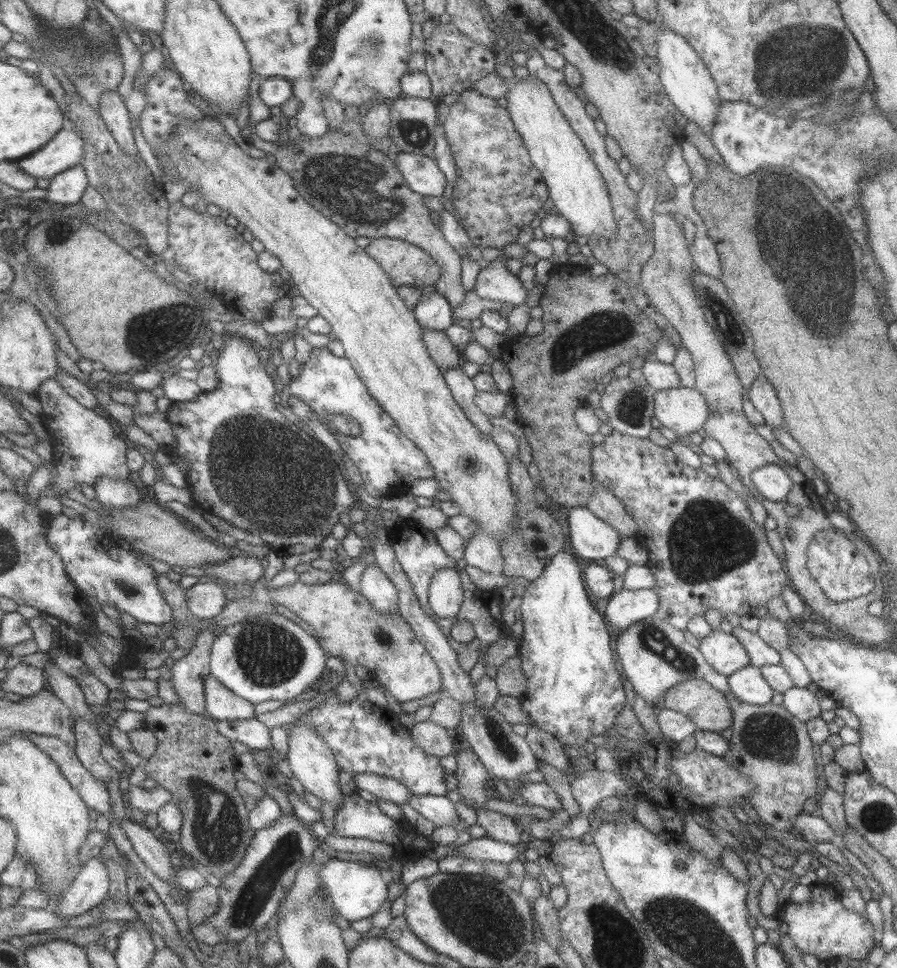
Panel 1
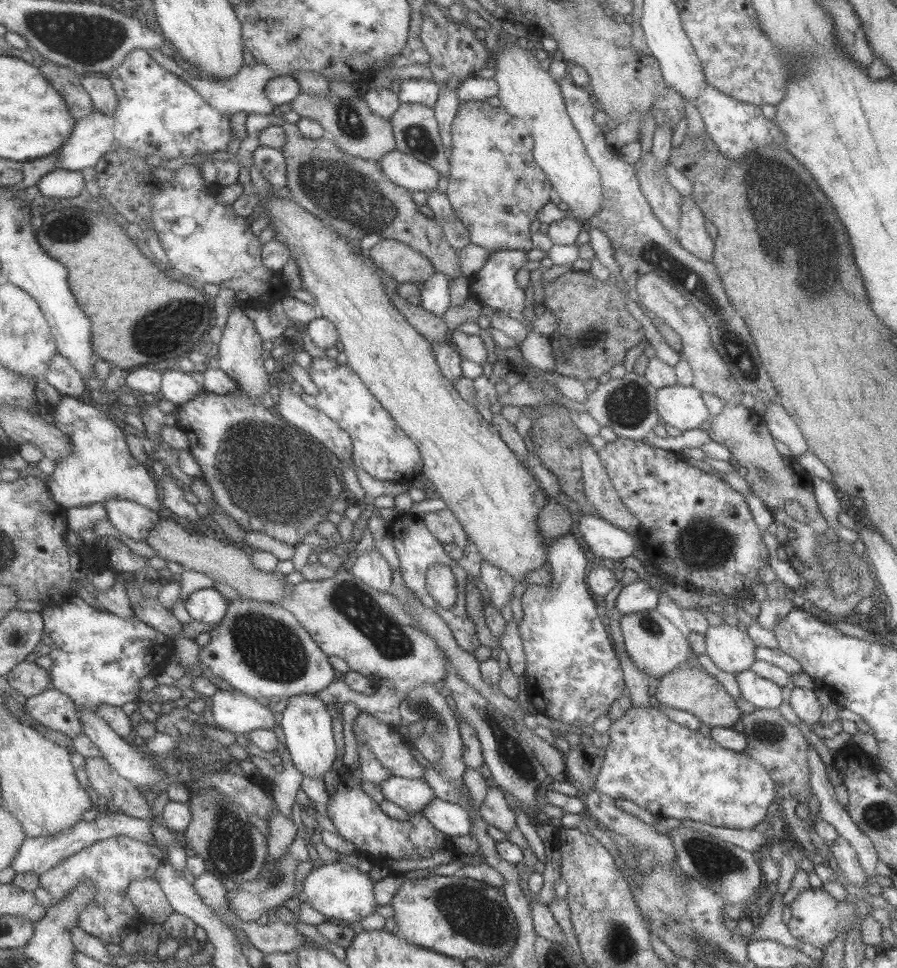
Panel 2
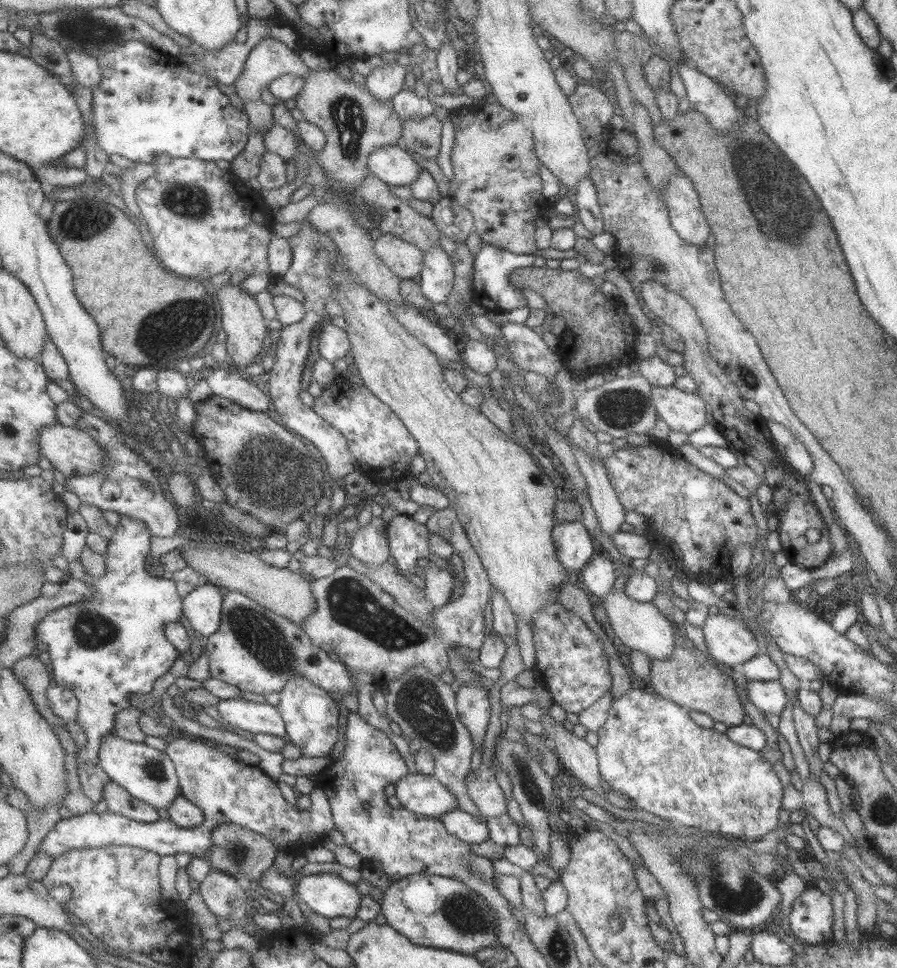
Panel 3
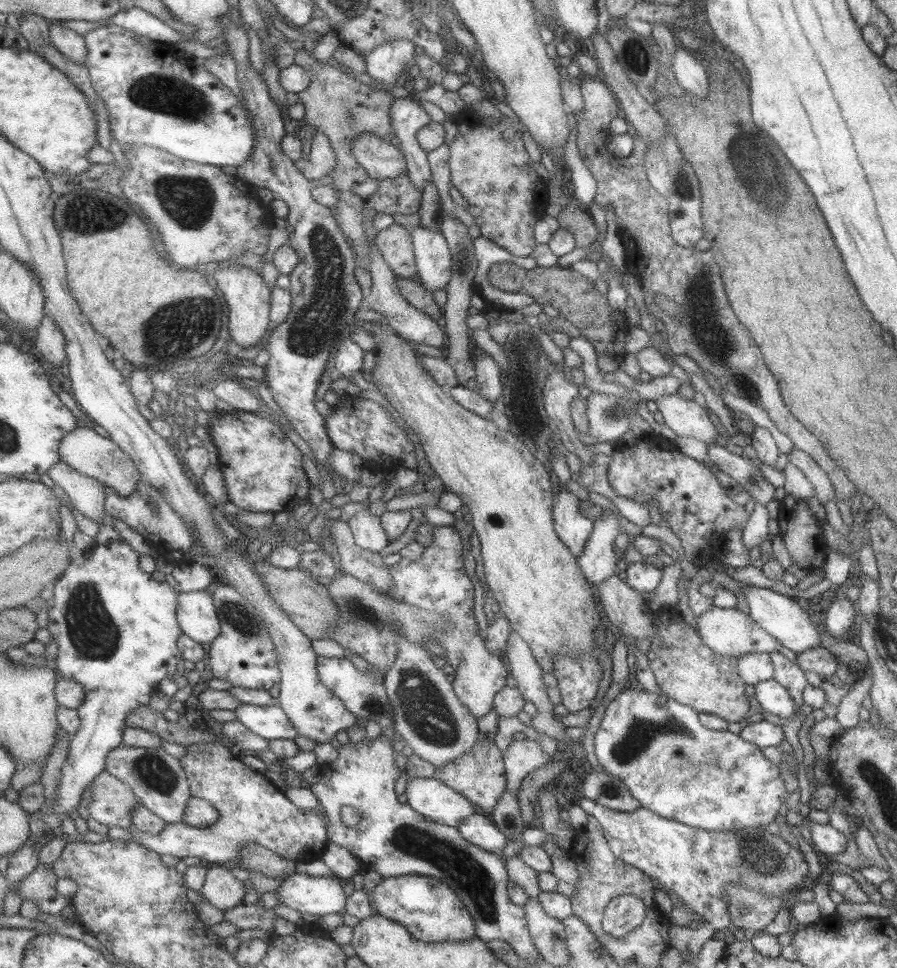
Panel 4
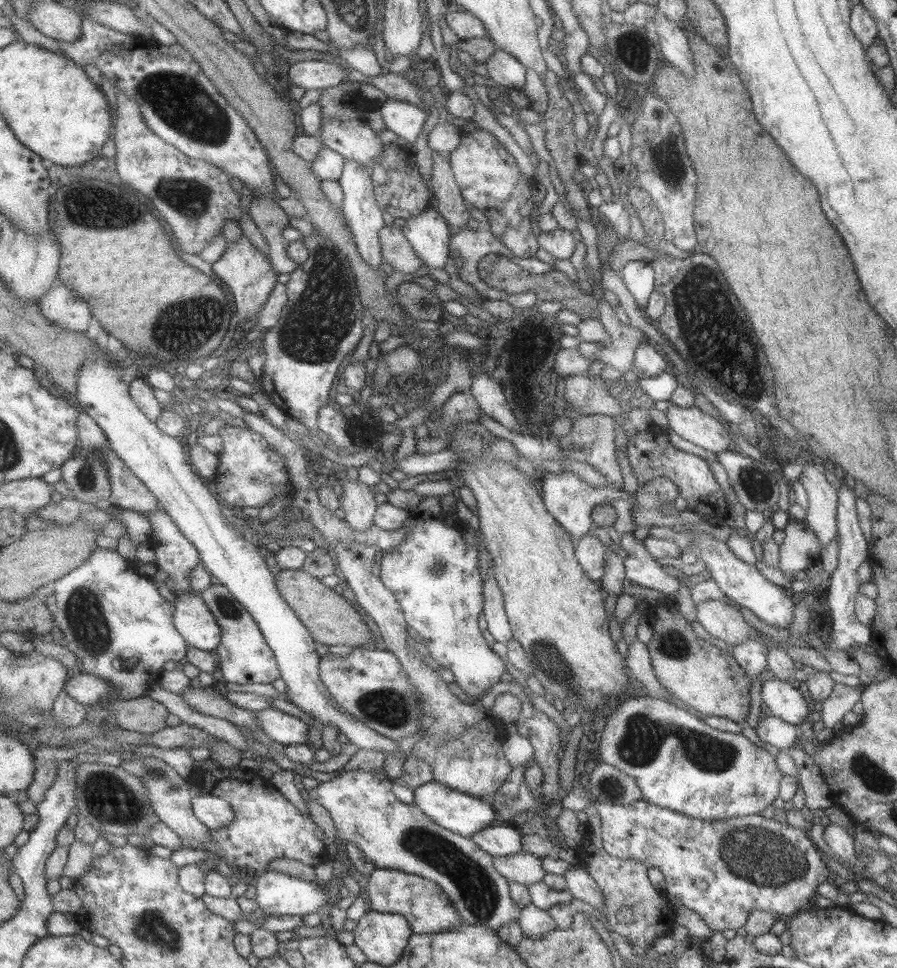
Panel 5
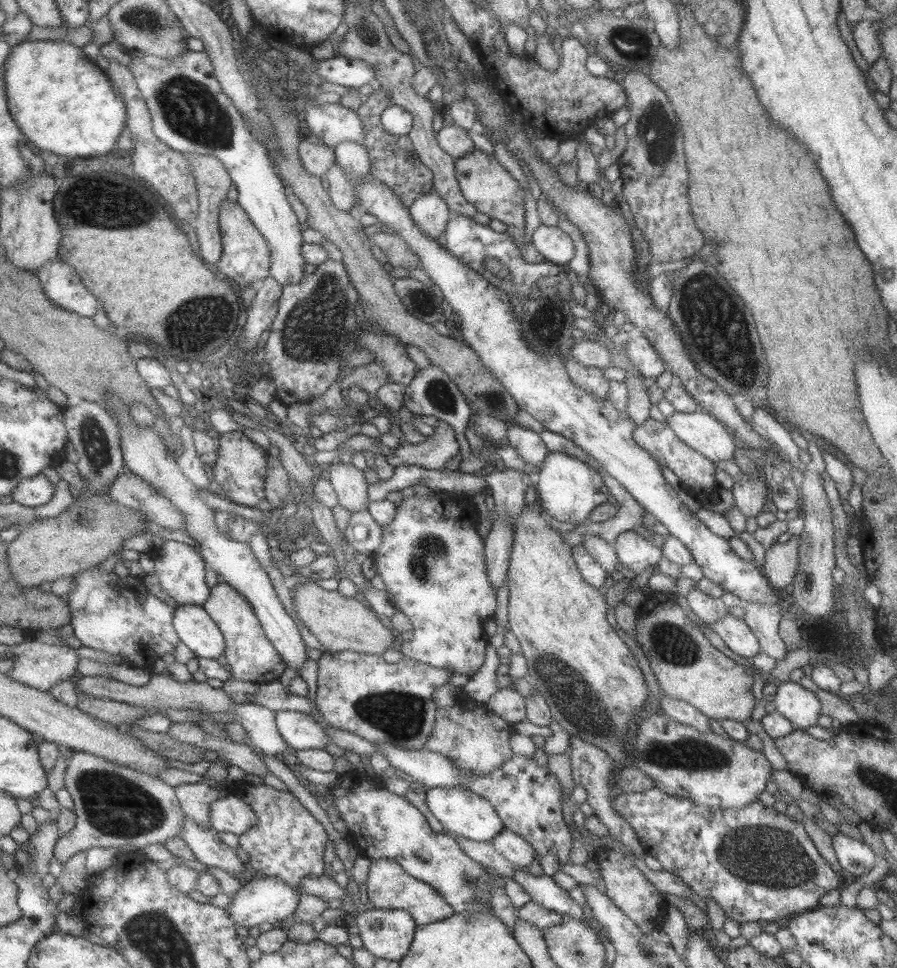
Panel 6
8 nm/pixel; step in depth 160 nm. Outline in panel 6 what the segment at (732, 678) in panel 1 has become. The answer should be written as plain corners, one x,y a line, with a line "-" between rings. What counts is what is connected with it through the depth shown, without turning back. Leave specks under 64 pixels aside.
795,681
776,683
773,704
774,710
784,716
795,729
815,725
820,714
819,699

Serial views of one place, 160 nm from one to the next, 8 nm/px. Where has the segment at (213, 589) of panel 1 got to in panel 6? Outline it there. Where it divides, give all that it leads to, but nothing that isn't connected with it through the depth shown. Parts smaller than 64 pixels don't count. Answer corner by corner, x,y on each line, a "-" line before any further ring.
179,604
174,625
180,640
197,658
216,660
225,654
227,644
224,632
204,606

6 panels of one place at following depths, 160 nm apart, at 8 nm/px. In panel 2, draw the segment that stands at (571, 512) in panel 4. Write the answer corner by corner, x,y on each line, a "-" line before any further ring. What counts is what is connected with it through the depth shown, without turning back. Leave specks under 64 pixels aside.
569,532
547,545
547,570
551,574
551,582
547,586
529,584
520,599
523,615
518,624
518,635
525,654
524,681
527,701
534,705
537,713
548,718
579,728
591,727
598,716
608,714
611,703
625,691
622,668
615,656
611,636
607,636
595,612
595,597
585,588
589,567
581,544

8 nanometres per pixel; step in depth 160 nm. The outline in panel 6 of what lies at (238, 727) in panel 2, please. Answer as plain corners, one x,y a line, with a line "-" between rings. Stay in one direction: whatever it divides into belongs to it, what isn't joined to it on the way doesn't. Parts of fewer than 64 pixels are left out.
292,710
277,711
274,719
281,738
288,748
295,751
306,748
323,749
325,744
331,743
324,728
307,713

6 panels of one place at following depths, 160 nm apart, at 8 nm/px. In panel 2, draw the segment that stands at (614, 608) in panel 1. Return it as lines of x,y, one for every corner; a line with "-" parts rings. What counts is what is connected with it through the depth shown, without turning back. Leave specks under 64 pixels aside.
638,580
622,588
614,606
620,615
649,610
657,606
657,595
645,581

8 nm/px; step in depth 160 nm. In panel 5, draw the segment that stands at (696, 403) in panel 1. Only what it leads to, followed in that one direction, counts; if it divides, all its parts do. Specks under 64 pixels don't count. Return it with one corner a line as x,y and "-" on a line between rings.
669,402
665,416
668,428
703,450
723,452
732,443
726,423
720,418
704,414
697,407
680,407

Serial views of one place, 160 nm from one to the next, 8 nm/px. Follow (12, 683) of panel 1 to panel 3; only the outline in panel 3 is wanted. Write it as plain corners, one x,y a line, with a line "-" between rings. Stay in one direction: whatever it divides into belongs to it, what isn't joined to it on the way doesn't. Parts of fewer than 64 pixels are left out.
29,656
15,664
14,673
32,696
41,716
52,725
62,727
64,721
56,716
49,702
48,690
53,685
51,665
46,665
34,656

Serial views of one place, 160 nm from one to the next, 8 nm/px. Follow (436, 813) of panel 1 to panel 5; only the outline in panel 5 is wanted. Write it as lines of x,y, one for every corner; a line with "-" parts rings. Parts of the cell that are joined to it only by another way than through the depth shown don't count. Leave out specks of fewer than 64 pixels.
496,823
468,837
483,852
491,856
503,856
520,852
520,835
517,825

